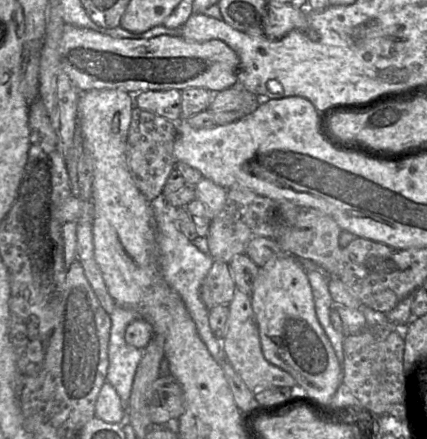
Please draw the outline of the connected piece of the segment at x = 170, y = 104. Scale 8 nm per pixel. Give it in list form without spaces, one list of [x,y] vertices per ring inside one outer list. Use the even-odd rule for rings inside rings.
[[[149,90],[134,96],[136,107],[157,114],[169,121],[181,119],[181,92],[179,90]]]

